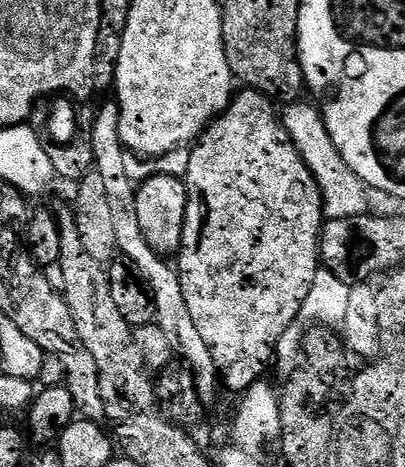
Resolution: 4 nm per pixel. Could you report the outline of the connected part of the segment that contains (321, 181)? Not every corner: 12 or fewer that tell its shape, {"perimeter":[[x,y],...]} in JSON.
{"perimeter":[[283,105],[290,143],[320,188],[323,215],[371,209],[368,187],[348,168],[321,109]]}

